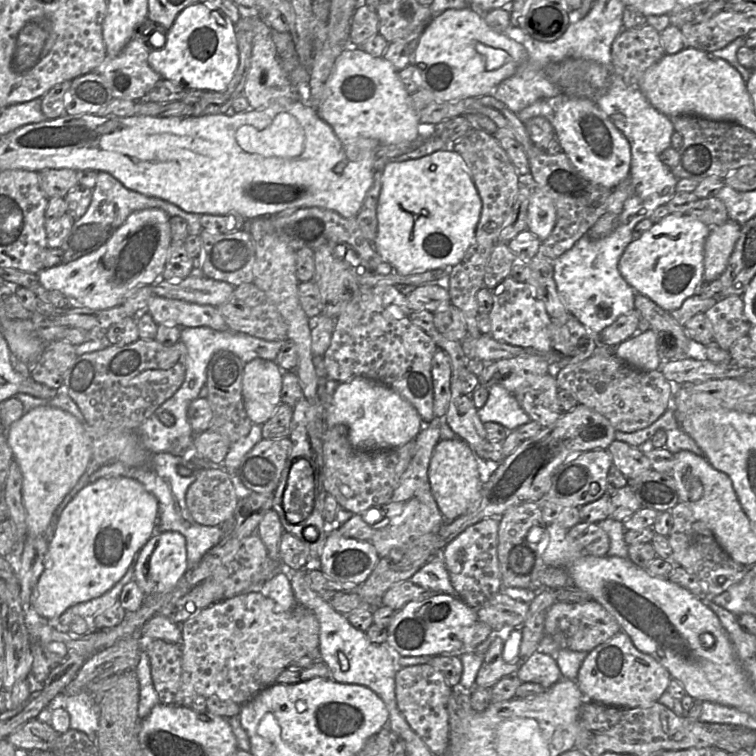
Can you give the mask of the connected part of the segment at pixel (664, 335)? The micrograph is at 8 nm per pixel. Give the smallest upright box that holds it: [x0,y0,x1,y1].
[634,293,690,364]

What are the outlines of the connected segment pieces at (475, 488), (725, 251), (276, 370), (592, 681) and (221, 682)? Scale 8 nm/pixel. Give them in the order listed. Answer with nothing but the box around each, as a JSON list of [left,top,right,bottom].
[[428,439,483,522],[704,220,741,280],[242,358,282,425],[576,631,671,708],[174,591,319,707]]

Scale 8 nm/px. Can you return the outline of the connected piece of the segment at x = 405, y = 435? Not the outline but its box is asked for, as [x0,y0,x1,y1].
[324,377,424,451]

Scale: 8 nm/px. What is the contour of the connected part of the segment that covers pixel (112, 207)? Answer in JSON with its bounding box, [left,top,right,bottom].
[61,171,202,264]

